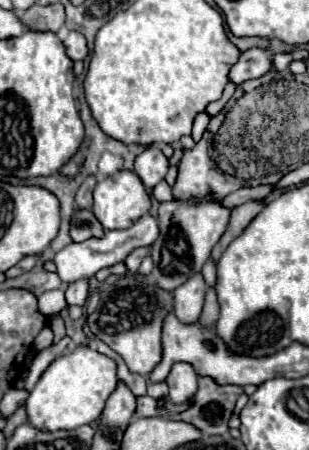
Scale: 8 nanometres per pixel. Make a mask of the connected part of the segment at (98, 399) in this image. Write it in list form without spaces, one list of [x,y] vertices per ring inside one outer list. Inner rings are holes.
[[[79,346],[69,354],[57,356],[47,370],[41,374],[37,386],[29,392],[29,398],[25,400],[25,410],[29,424],[37,430],[75,430],[77,426],[95,422],[103,406],[109,398],[109,394],[117,386],[117,366],[111,358],[99,354],[97,350],[91,350],[89,346]]]

